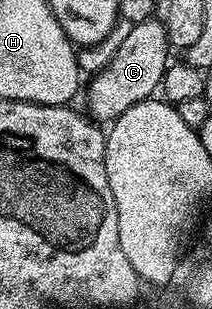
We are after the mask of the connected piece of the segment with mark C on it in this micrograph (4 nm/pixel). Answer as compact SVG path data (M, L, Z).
M152 17L128 28L125 40L109 59L109 64L89 83L89 111L94 120L112 121L118 119L127 109L150 98L160 88L165 68L171 62L169 38L165 24L160 18Z

